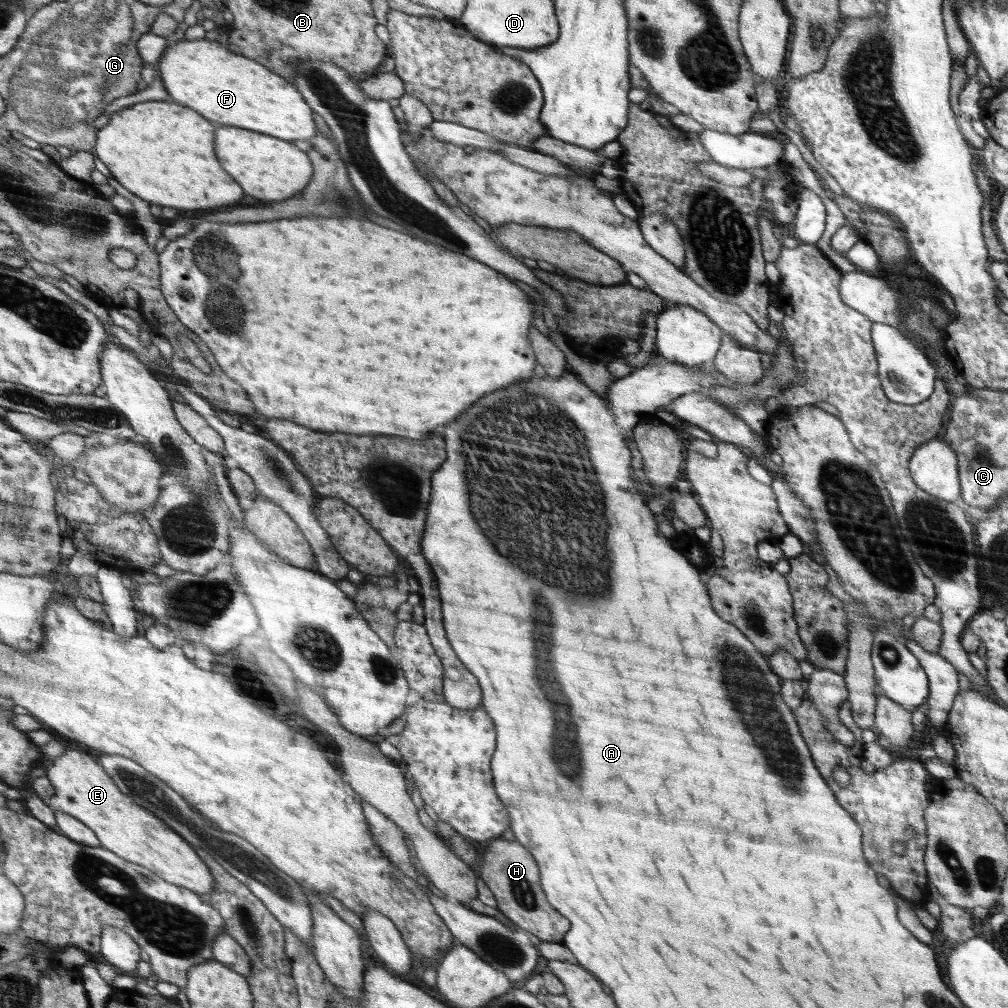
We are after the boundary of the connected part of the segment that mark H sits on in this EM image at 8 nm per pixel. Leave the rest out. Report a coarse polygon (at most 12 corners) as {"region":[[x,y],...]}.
{"region":[[525,845],[485,846],[478,876],[500,913],[546,942],[570,921],[546,900]]}

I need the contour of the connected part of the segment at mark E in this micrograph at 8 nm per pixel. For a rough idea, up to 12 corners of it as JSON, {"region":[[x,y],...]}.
{"region":[[66,748],[44,798],[98,834],[102,847],[205,897],[203,854]]}

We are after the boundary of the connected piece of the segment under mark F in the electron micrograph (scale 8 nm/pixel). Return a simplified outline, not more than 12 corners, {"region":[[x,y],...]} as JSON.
{"region":[[173,39],[167,100],[282,140],[316,136],[295,85],[218,40]]}

